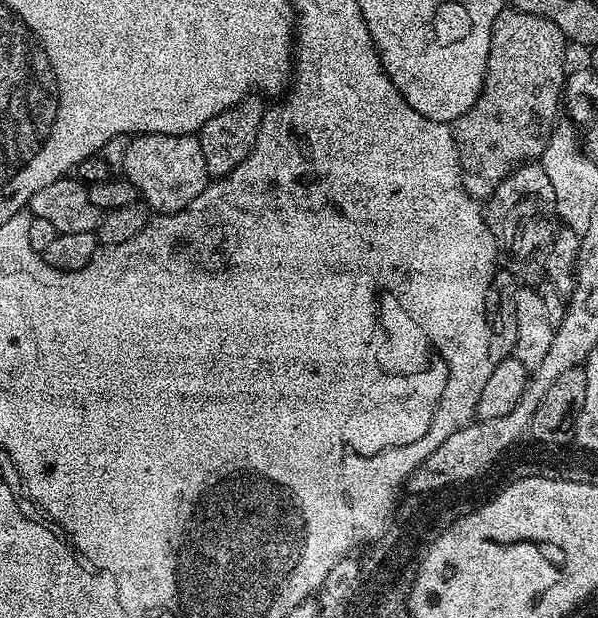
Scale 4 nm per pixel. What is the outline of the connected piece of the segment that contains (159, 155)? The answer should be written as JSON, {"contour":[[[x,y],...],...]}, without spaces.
{"contour":[[[140,134],[132,137],[125,148],[121,174],[133,184],[136,195],[152,211],[155,209],[156,215],[181,212],[209,185],[205,152],[201,152],[195,134]]]}

